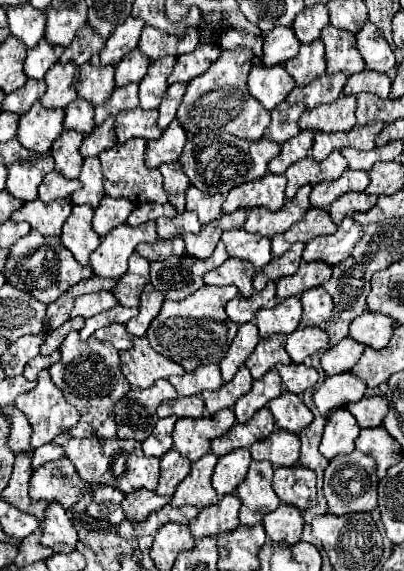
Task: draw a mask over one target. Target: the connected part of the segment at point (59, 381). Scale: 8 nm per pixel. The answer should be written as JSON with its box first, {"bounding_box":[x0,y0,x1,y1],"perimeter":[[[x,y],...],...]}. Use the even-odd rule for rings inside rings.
{"bounding_box":[49,332,131,440],"perimeter":[[[77,332],[67,334],[59,352],[61,360],[49,368],[51,380],[63,392],[65,400],[73,404],[81,414],[79,426],[69,430],[67,434],[75,438],[91,438],[91,436],[101,440],[117,438],[117,424],[113,414],[115,400],[121,400],[131,390],[119,366],[119,352],[113,346],[99,342],[93,336],[89,340],[81,340]]]}

